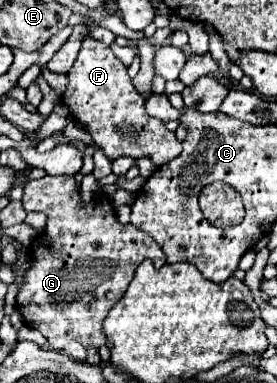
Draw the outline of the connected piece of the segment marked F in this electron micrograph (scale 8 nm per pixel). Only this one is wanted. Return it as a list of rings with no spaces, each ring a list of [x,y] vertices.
[[[86,35],[80,55],[68,71],[68,79],[70,83],[62,95],[62,103],[70,109],[72,117],[92,133],[94,143],[110,161],[124,155],[134,159],[148,157],[156,167],[160,167],[182,153],[182,143],[164,127],[164,121],[146,115],[142,95],[134,89],[126,67],[118,57],[114,57],[108,45]]]

